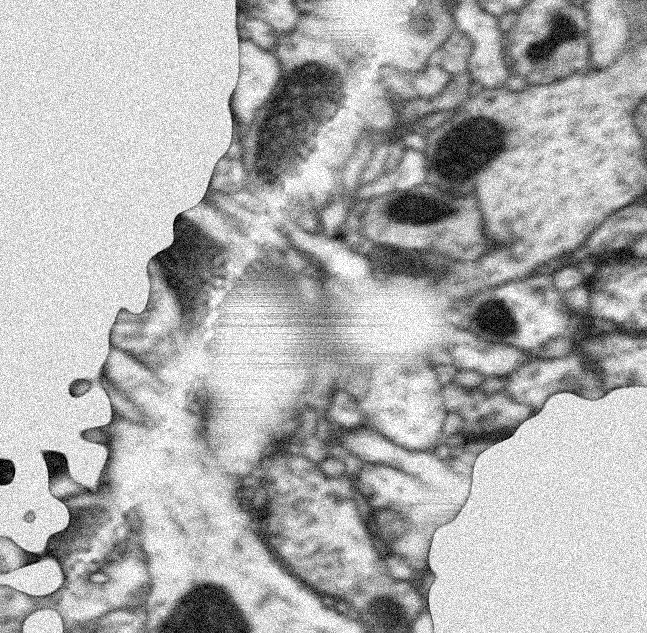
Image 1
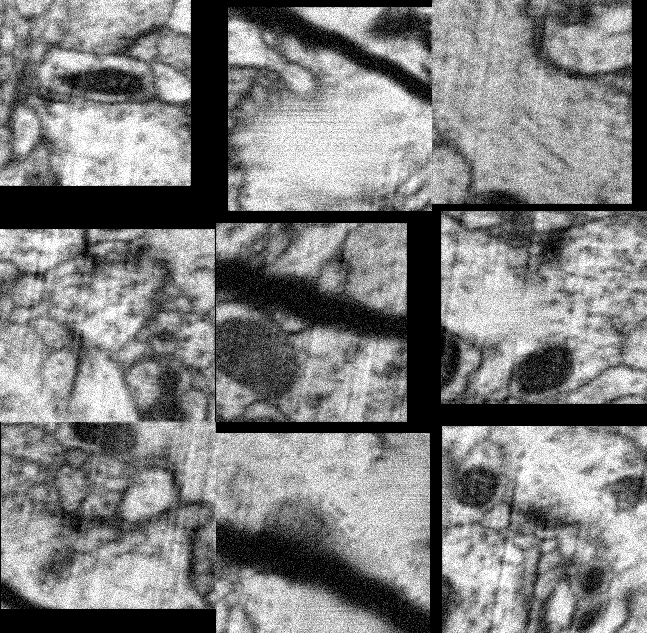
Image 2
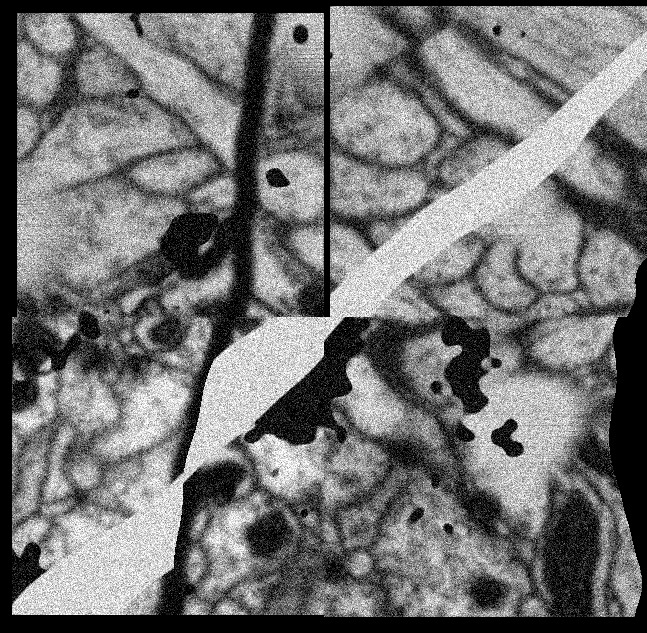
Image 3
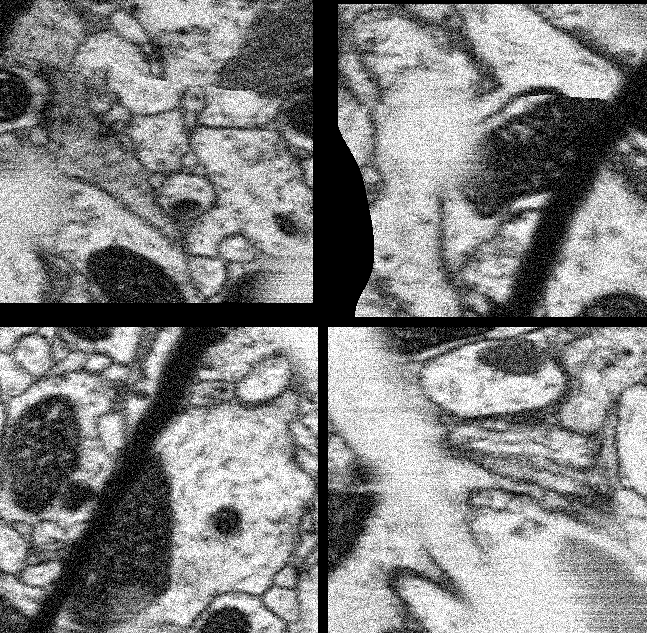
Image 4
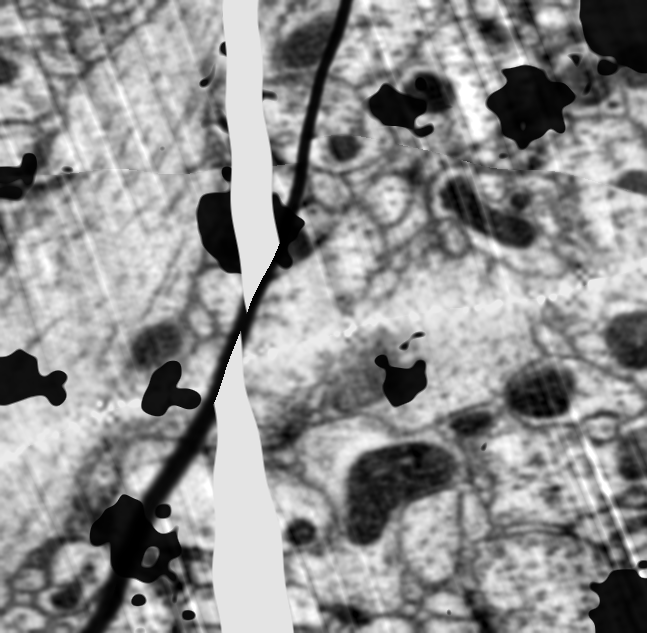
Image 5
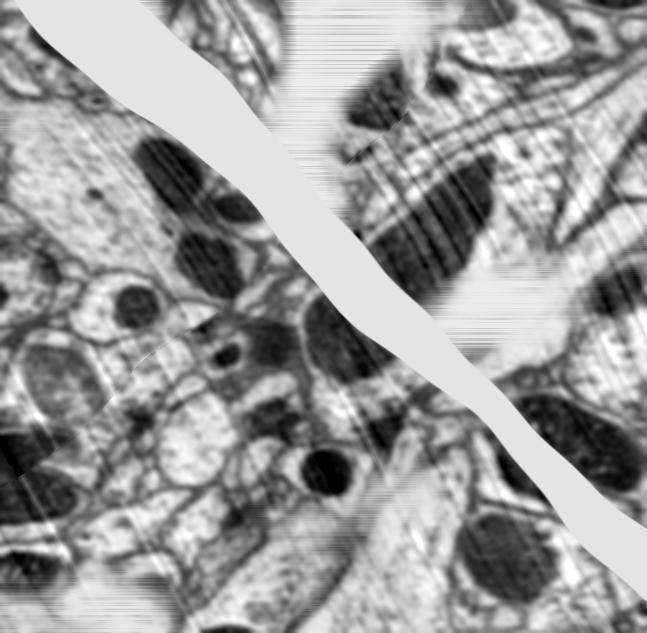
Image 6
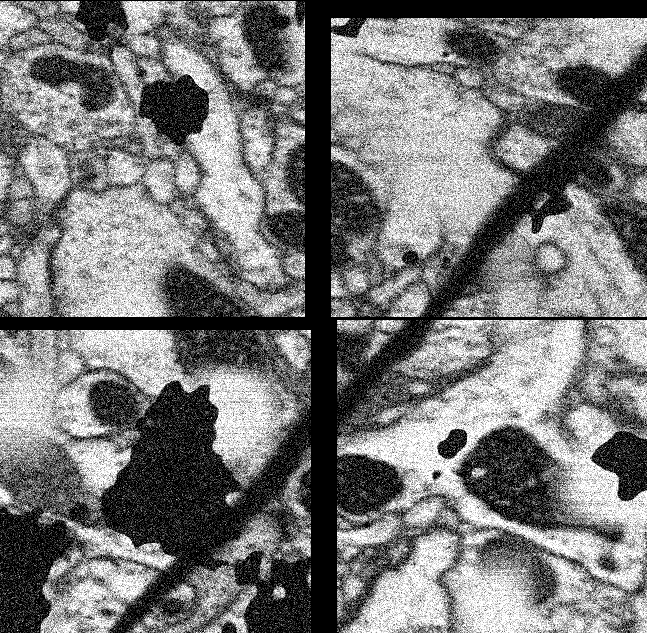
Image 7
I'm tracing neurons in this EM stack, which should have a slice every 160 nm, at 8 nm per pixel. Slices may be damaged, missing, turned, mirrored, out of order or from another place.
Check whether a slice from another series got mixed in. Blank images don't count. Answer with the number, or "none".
3

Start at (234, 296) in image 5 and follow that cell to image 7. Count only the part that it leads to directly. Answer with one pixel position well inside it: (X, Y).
(411, 233)

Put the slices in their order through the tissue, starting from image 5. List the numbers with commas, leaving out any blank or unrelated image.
5, 2, 7, 4, 6, 1

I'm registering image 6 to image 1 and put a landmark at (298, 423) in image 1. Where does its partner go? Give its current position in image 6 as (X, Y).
(297, 452)

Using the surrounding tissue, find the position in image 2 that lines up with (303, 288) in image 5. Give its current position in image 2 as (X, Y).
(380, 461)

